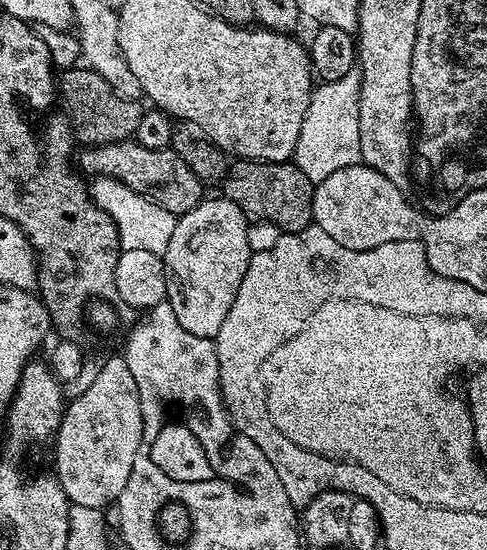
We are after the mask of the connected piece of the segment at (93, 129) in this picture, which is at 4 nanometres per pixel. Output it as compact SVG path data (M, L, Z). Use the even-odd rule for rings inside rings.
M79 65L73 71L61 74L58 79L58 95L62 100L62 110L68 117L72 134L81 144L101 147L107 143L125 142L126 131L133 130L141 120L144 109L137 100L122 98L98 73L89 71L87 66Z

